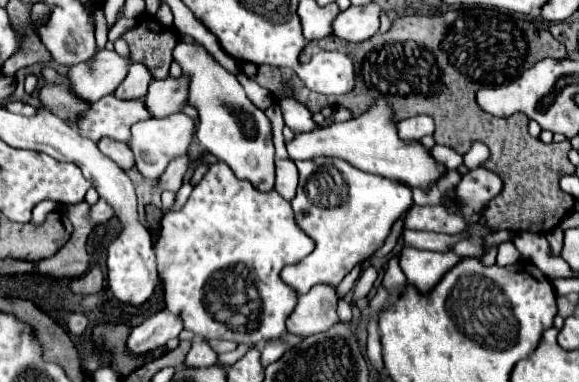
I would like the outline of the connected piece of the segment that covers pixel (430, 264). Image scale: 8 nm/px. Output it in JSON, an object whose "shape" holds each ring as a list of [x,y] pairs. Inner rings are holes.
{"shape":[[[404,247],[400,255],[400,267],[408,277],[408,283],[422,293],[428,293],[458,261],[460,257],[456,253],[432,253],[414,247]]]}

